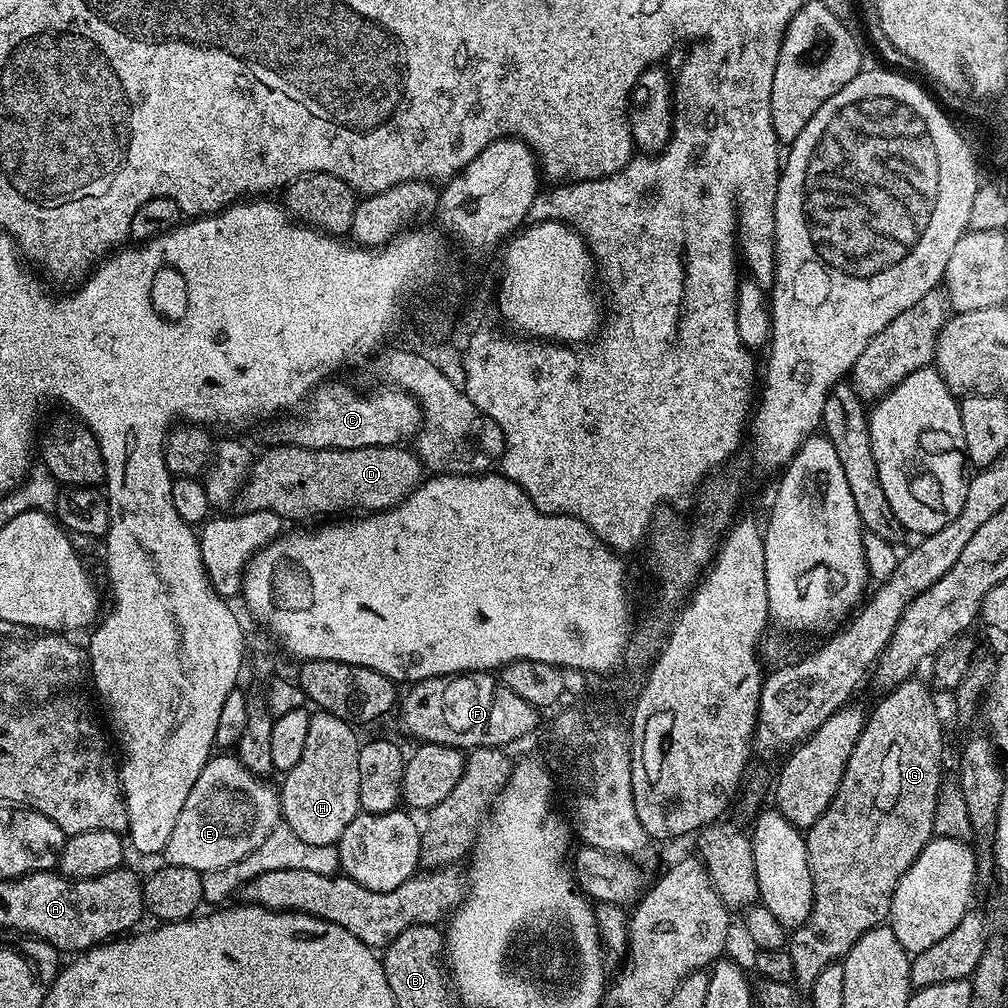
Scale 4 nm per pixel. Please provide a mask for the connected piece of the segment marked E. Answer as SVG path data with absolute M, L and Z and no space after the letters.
M216 754L207 762L206 766L202 766L202 770L198 774L198 782L194 782L190 794L186 797L186 802L182 806L182 814L178 814L178 822L174 825L174 831L170 834L170 842L166 842L162 856L165 861L174 866L187 866L189 870L198 870L200 873L206 873L210 870L222 870L222 866L234 866L234 862L238 862L242 858L246 858L246 854L250 854L254 850L258 850L258 846L262 846L262 842L266 842L266 838L270 838L270 834L282 824L282 813L280 811L280 794L275 787L268 785L269 781L262 776L255 776L250 770L246 770L246 766L242 766L242 762L236 759L232 754Z

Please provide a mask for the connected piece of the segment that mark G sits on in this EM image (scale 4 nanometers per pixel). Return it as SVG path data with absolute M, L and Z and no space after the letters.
M918 679L903 680L895 688L885 691L881 695L884 697L877 702L876 709L870 712L864 721L864 729L862 729L861 736L853 748L853 753L850 754L849 761L846 762L841 784L838 786L837 793L834 794L833 801L830 802L826 814L822 814L822 818L818 818L818 822L814 822L814 826L807 829L808 861L814 882L814 906L810 910L810 918L804 926L791 933L790 943L786 948L788 953L792 955L794 970L796 971L794 980L797 985L811 986L814 978L818 978L818 974L822 974L822 970L826 970L826 966L843 961L844 955L854 946L854 942L858 942L858 938L862 938L862 934L866 934L871 928L881 927L887 921L891 910L891 899L894 898L895 887L898 886L899 879L906 874L911 864L922 854L923 848L934 836L936 803L939 798L941 779L946 772L944 769L944 724L940 721L936 700L932 697L933 689L931 687L928 689Z

